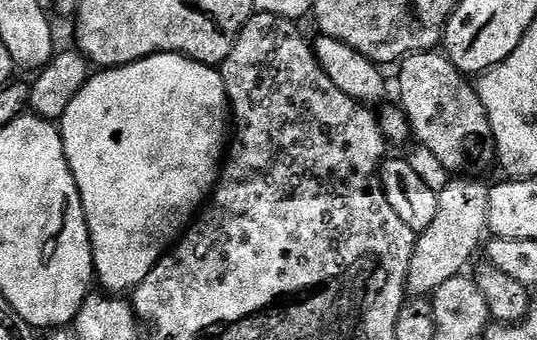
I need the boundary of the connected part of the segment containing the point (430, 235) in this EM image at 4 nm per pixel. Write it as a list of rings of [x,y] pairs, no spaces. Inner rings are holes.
[[[473,177],[450,178],[445,189],[437,194],[435,218],[425,231],[418,234],[415,249],[412,251],[411,265],[408,266],[406,292],[410,296],[430,296],[444,281],[462,274],[476,249],[478,252],[488,228],[486,217],[489,187],[487,183],[469,178]]]

